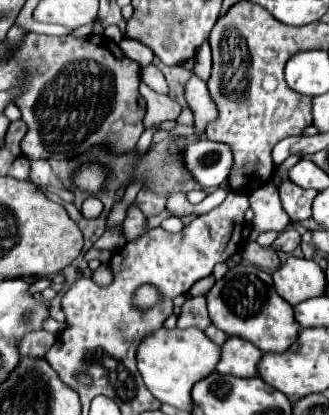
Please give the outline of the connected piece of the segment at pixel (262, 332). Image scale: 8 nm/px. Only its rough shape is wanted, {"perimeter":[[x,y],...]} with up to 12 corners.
{"perimeter":[[245,260],[207,292],[211,322],[261,352],[301,328],[271,276]]}

